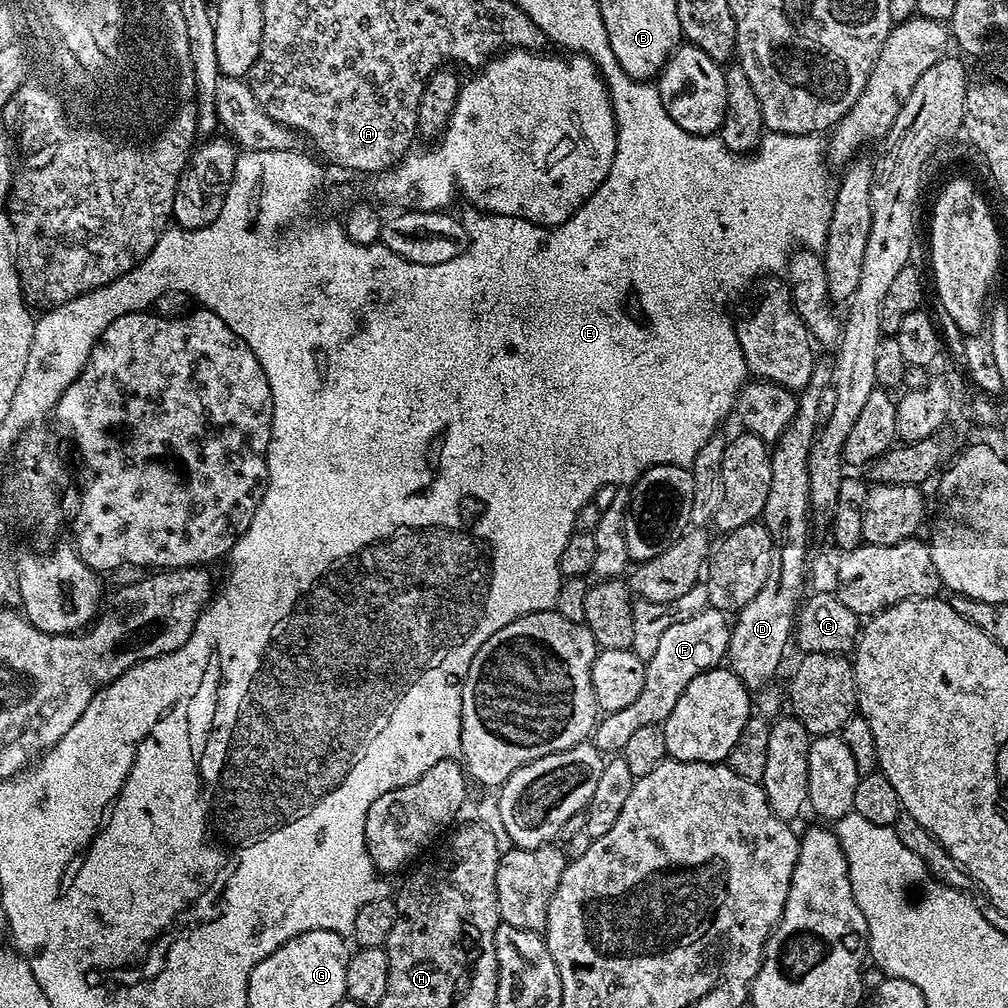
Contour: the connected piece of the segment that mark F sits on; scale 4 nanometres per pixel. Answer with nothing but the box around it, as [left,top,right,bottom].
[594,606,731,753]

